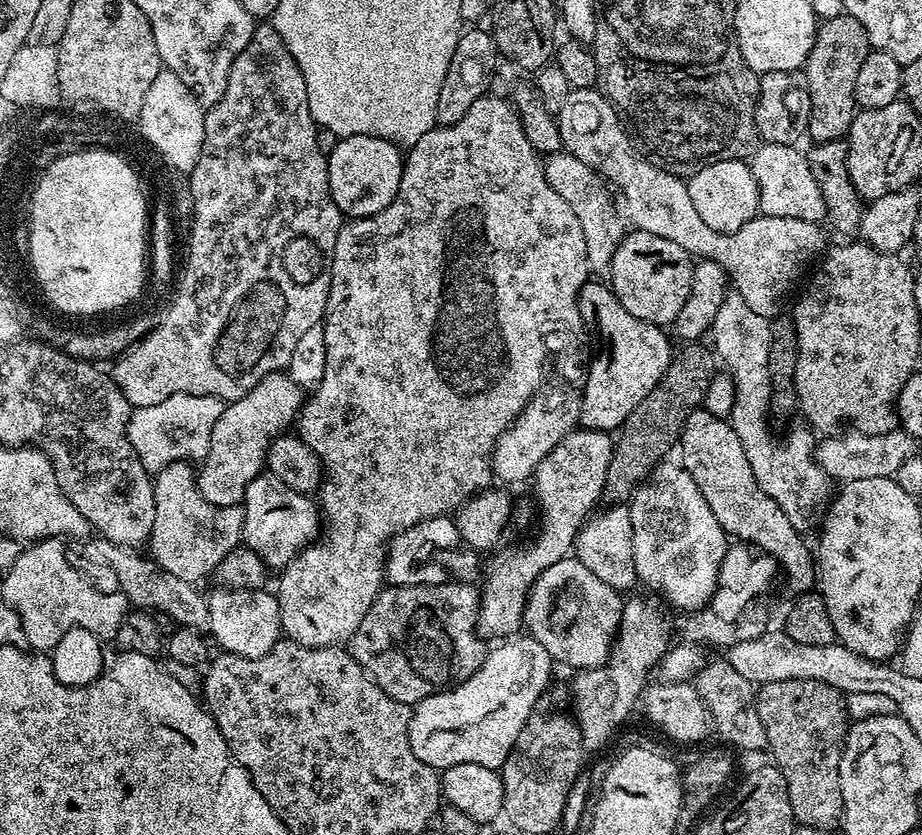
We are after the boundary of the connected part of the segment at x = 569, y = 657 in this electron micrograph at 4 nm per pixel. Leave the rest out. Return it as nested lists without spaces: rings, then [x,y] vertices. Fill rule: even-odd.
[[[577,557],[548,566],[532,584],[525,608],[525,627],[555,661],[564,660],[576,670],[603,667],[622,623],[625,601],[621,591],[598,578]]]

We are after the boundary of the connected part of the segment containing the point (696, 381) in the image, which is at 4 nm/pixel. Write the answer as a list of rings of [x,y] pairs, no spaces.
[[[692,342],[687,345],[688,348],[681,352],[673,359],[672,365],[666,370],[666,374],[658,382],[658,386],[654,390],[650,390],[650,394],[646,394],[646,398],[642,398],[642,402],[638,402],[638,406],[629,414],[619,429],[618,439],[615,441],[612,449],[612,460],[608,463],[608,473],[606,474],[606,482],[604,483],[603,495],[609,496],[612,500],[631,501],[633,492],[645,483],[651,477],[653,468],[661,463],[662,458],[671,448],[677,447],[680,433],[684,431],[684,424],[688,421],[688,415],[697,411],[701,407],[700,404],[704,400],[704,391],[712,382],[712,371],[718,368],[717,361],[714,359],[714,352],[711,347],[703,348],[703,343]]]

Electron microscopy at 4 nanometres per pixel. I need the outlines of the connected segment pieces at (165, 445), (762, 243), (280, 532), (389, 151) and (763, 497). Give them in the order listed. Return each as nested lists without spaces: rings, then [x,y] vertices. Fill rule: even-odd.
[[[184,393],[175,397],[170,406],[159,404],[133,409],[128,424],[131,442],[140,455],[143,468],[150,474],[158,474],[166,465],[182,459],[203,459],[212,442],[213,427],[224,412],[226,404],[214,396],[192,396]],[[172,407],[176,409],[174,414],[178,418],[174,424],[167,420]]]
[[[595,87],[572,90],[569,97],[566,98],[564,108],[558,114],[558,123],[560,142],[566,151],[570,155],[576,155],[582,162],[595,169],[611,185],[614,183],[620,186],[620,190],[624,194],[625,209],[623,208],[623,211],[632,224],[636,223],[633,225],[639,231],[658,234],[658,238],[670,238],[670,242],[678,242],[690,254],[704,252],[700,254],[707,254],[711,259],[719,262],[724,271],[728,273],[731,287],[746,300],[747,305],[754,310],[755,314],[767,318],[781,315],[783,308],[780,307],[783,306],[788,291],[792,287],[797,287],[797,273],[800,271],[800,265],[808,268],[813,263],[812,259],[814,259],[813,261],[817,259],[816,251],[820,247],[822,247],[821,249],[825,247],[821,225],[802,218],[778,218],[777,216],[757,214],[752,220],[733,232],[719,232],[706,226],[694,206],[689,202],[686,203],[685,181],[683,179],[680,181],[674,173],[667,172],[666,169],[659,168],[656,164],[651,164],[646,157],[636,153],[636,148],[632,145],[627,130],[624,129],[625,121],[622,119],[621,113],[616,112],[610,101],[602,98],[602,94]]]
[[[262,474],[257,477],[254,483],[244,491],[242,507],[244,510],[244,534],[242,537],[243,543],[247,547],[252,548],[260,555],[265,565],[269,569],[283,569],[285,566],[292,563],[301,552],[304,551],[304,540],[308,540],[308,536],[312,536],[315,532],[318,536],[322,532],[322,516],[318,512],[312,516],[312,509],[317,506],[311,499],[308,499],[303,492],[295,492],[290,486],[280,480],[276,474]]]
[[[349,136],[340,146],[348,152],[341,154],[340,166],[329,167],[328,180],[332,190],[338,192],[341,209],[352,216],[376,216],[386,211],[395,202],[400,183],[406,180],[406,164],[400,161],[401,149],[391,140],[377,136]]]
[[[720,419],[720,430],[718,430],[718,440],[710,442],[710,456],[716,456],[718,452],[718,462],[702,462],[702,494],[714,510],[714,518],[729,537],[740,542],[747,542],[755,546],[763,555],[772,556],[783,575],[788,575],[788,584],[796,591],[796,594],[804,594],[808,588],[814,584],[814,552],[808,549],[805,537],[792,525],[790,518],[782,514],[778,502],[762,490],[758,484],[758,479],[754,476],[751,464],[746,458],[746,451],[742,448],[742,442],[735,432],[731,423],[727,419]]]

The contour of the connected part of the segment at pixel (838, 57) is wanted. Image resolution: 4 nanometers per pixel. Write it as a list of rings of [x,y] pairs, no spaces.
[[[847,14],[832,16],[821,23],[813,38],[813,48],[802,71],[808,81],[811,104],[810,136],[813,141],[836,142],[847,137],[848,127],[856,117],[857,106],[854,98],[854,78],[858,78],[858,66],[867,58],[870,45],[862,22]]]

